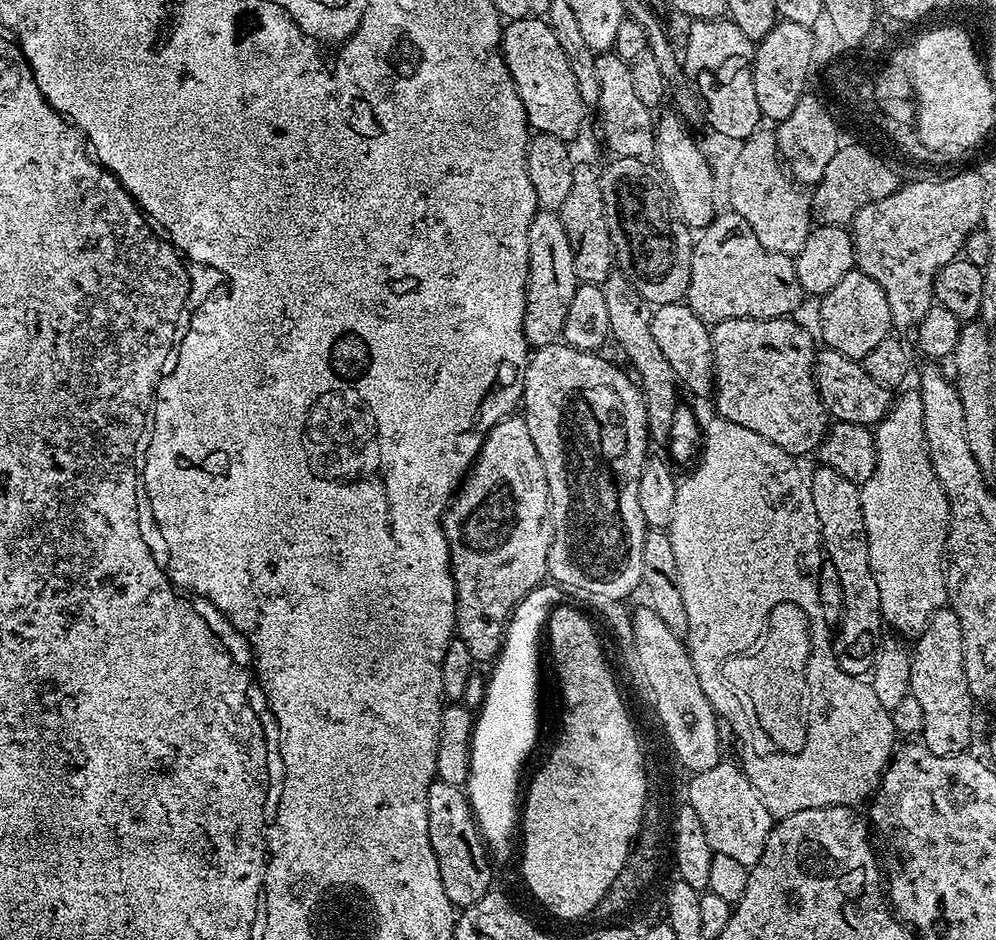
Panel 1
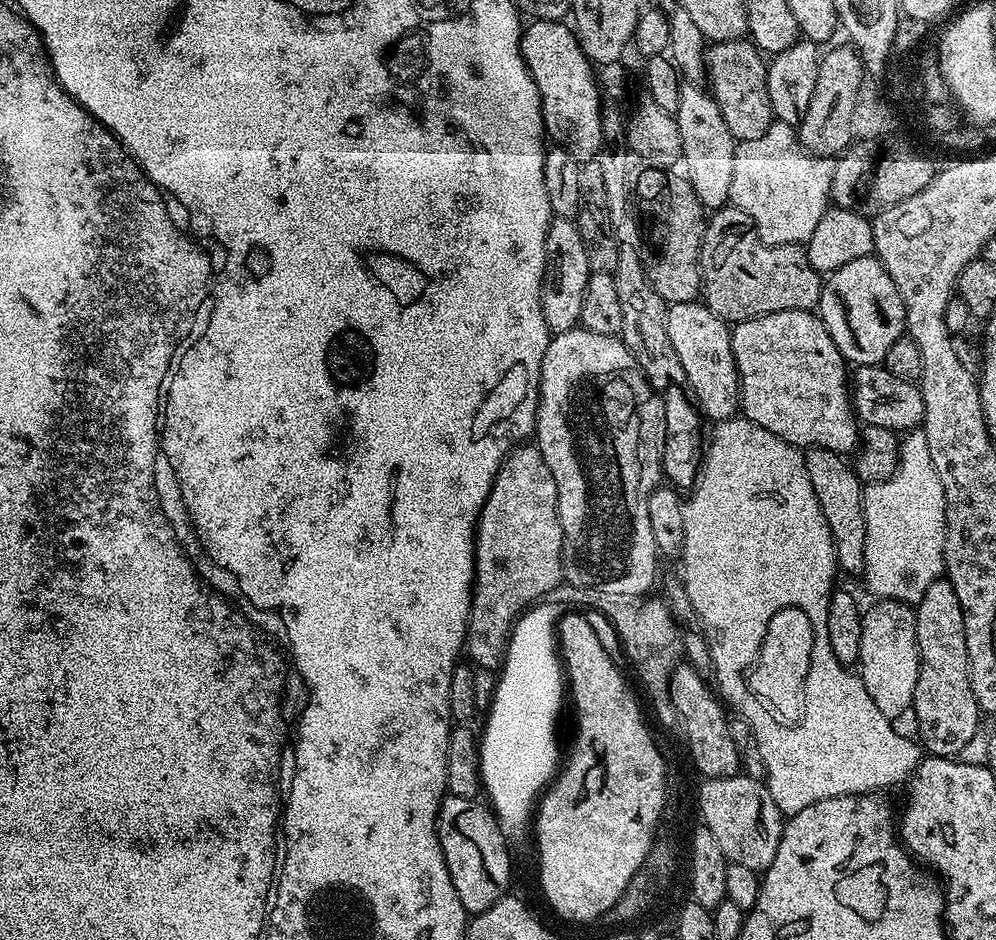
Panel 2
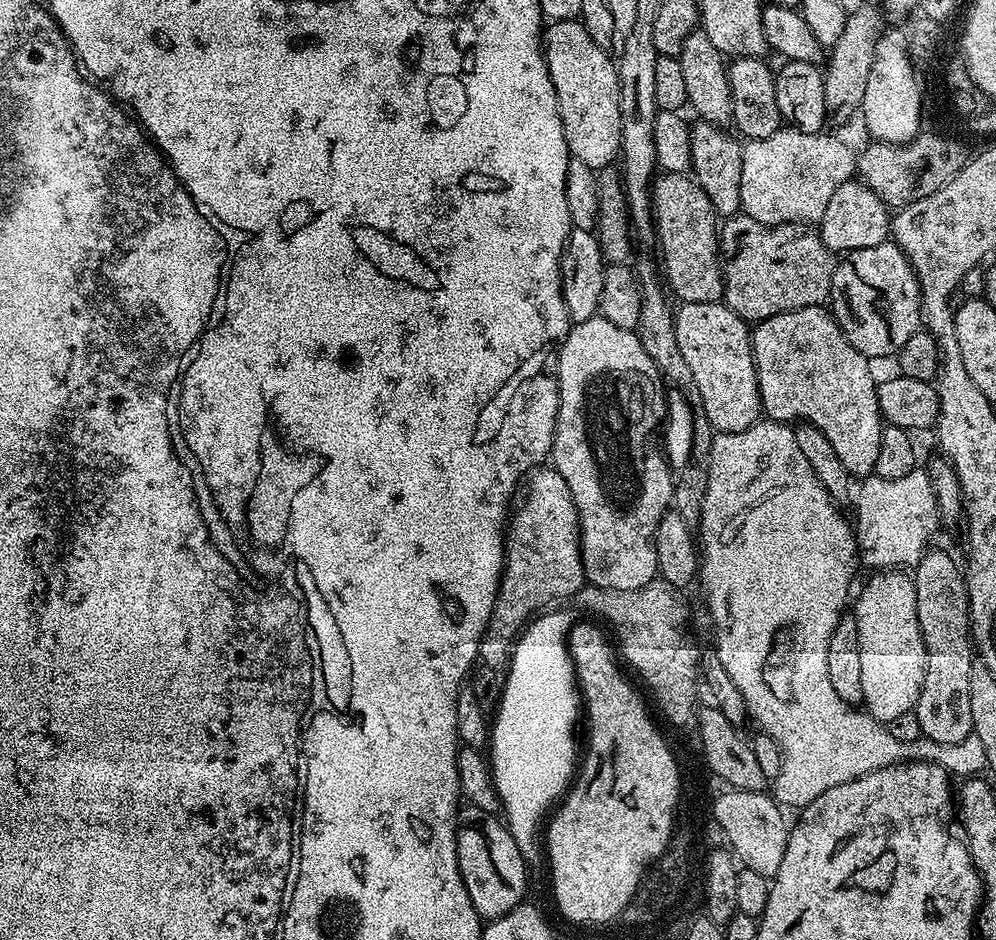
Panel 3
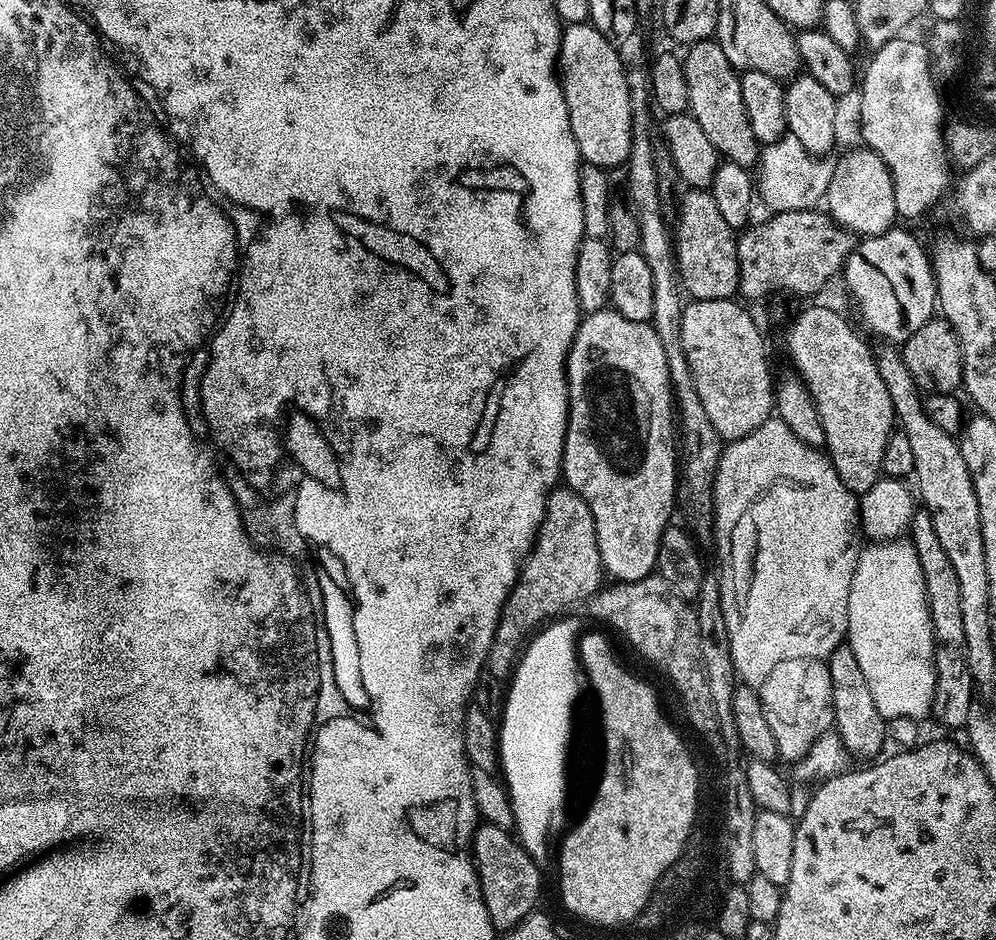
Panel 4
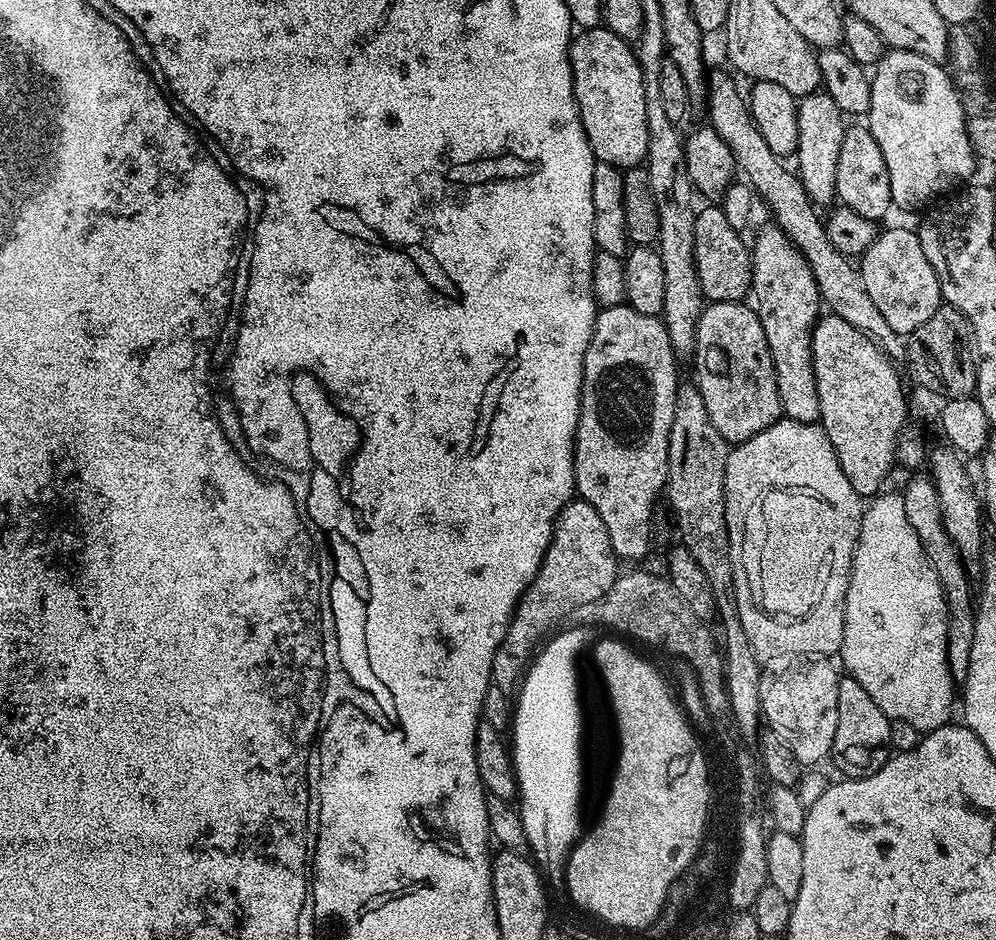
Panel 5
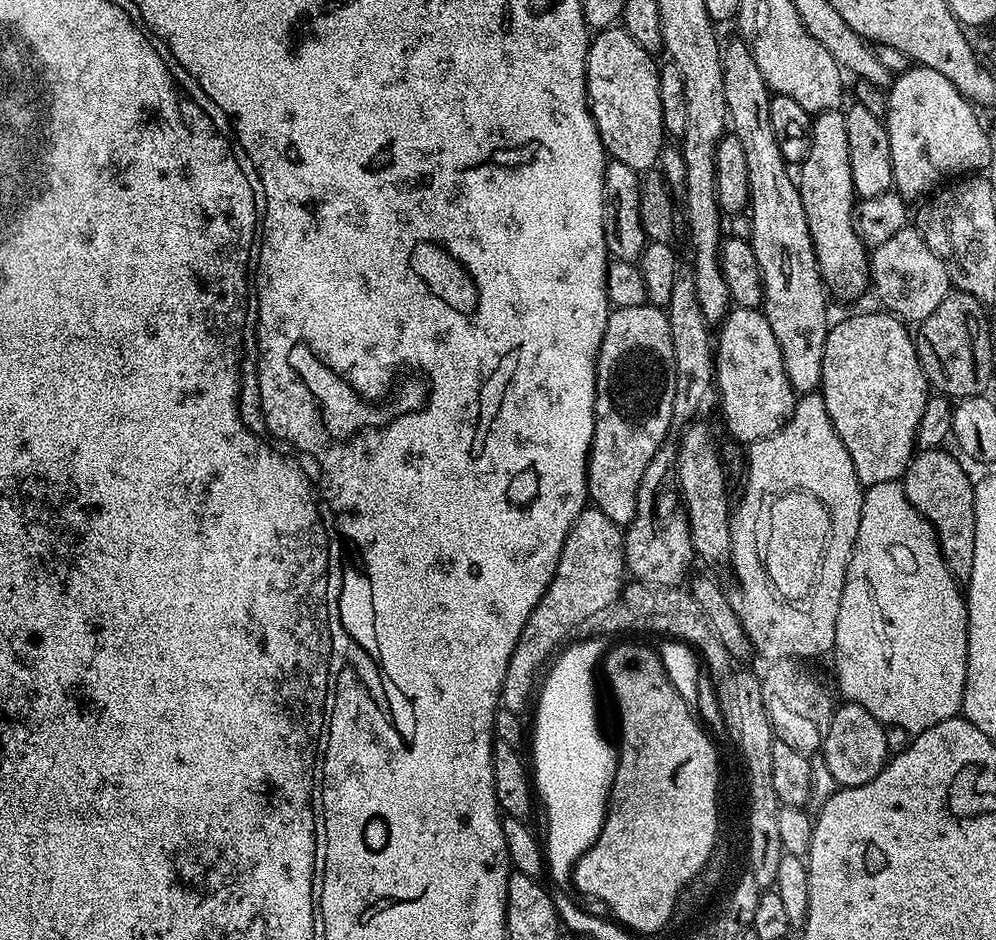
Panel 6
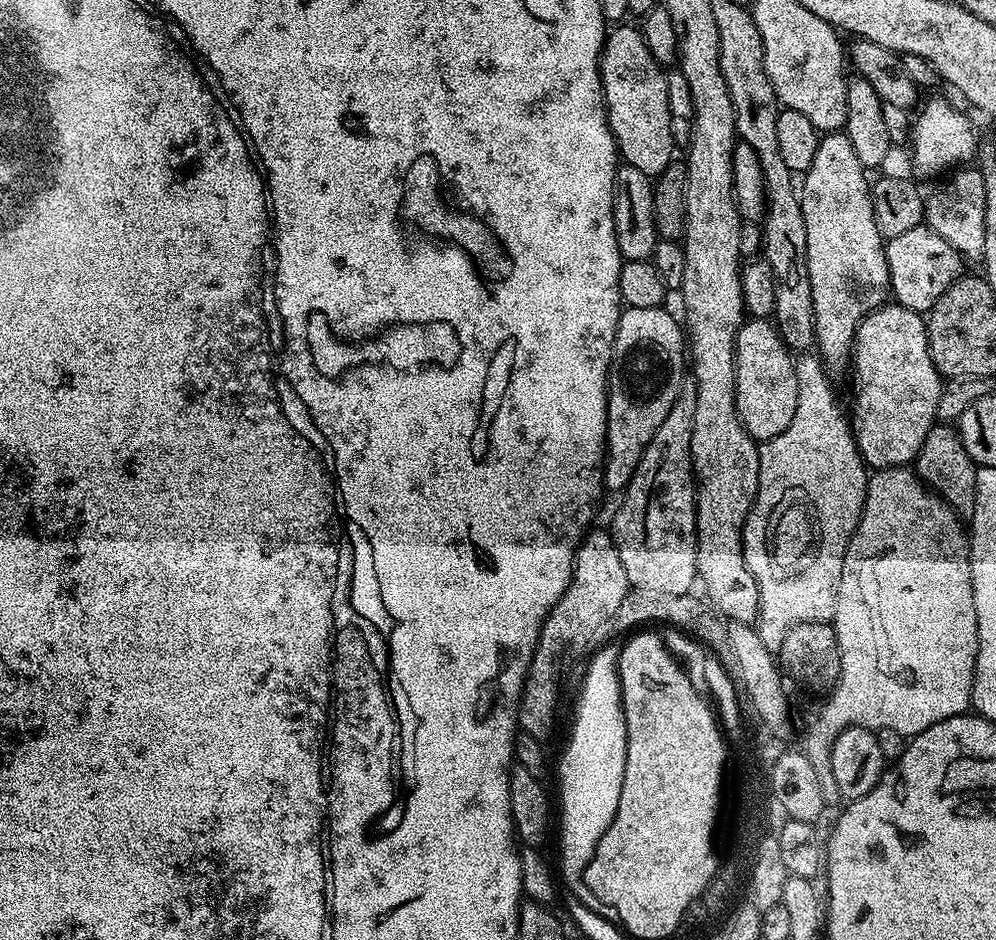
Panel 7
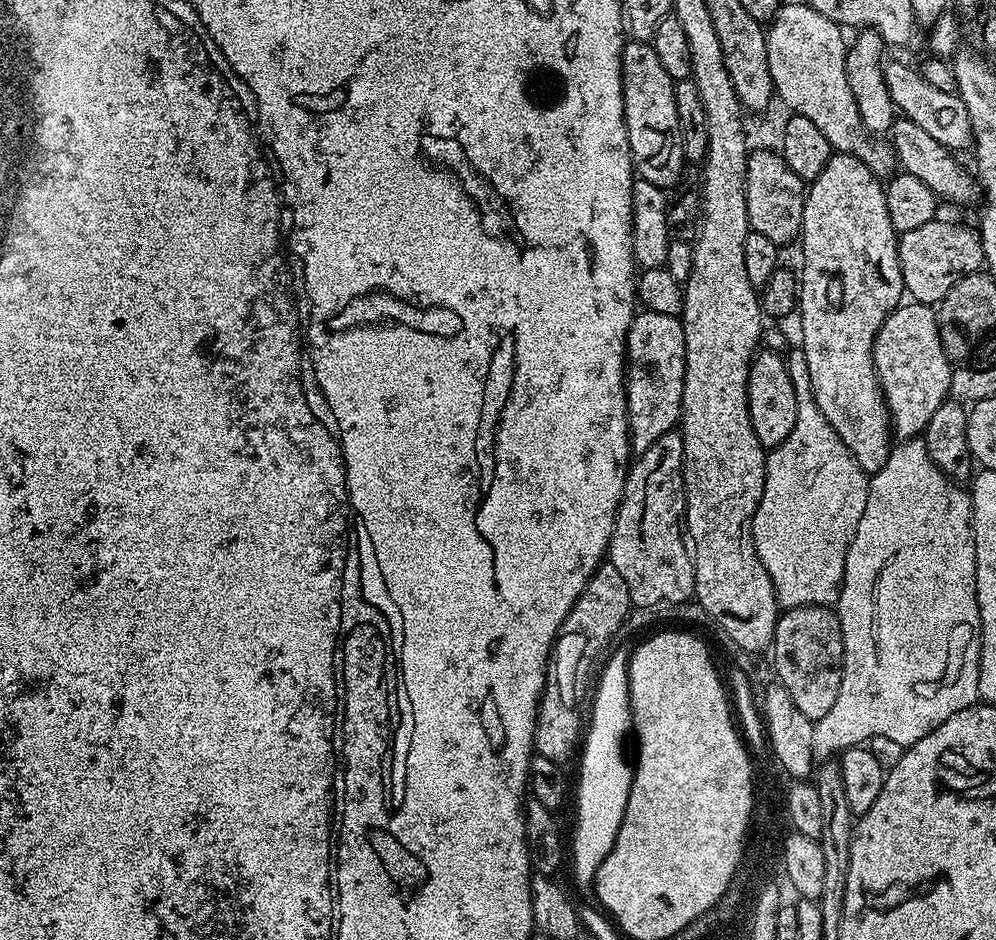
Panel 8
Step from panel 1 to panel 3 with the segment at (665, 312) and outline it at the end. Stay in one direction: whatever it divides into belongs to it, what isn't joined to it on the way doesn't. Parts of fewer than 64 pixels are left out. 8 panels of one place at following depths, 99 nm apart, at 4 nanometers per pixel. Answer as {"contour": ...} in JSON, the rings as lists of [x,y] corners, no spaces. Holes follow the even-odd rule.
{"contour":[[[723,302],[681,303],[679,307],[674,312],[678,347],[702,394],[706,418],[716,432],[746,430],[762,416],[749,321],[743,320]]]}

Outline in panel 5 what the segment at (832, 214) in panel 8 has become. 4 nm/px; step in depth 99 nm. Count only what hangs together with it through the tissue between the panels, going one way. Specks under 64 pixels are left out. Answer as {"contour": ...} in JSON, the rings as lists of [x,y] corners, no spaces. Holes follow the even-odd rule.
{"contour":[[[823,90],[799,97],[798,146],[794,157],[795,167],[806,194],[817,206],[831,205],[836,200],[836,179],[838,178],[838,154],[842,154],[842,138],[846,131],[845,113],[841,112],[838,102]]]}

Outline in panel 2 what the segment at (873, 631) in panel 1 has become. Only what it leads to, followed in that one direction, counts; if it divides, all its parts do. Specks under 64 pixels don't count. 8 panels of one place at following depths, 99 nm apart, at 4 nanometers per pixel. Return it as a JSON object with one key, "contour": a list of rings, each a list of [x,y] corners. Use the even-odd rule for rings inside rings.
{"contour":[[[812,446],[804,452],[804,465],[814,490],[814,498],[818,498],[818,506],[822,506],[822,514],[826,514],[826,526],[830,526],[830,534],[834,538],[839,571],[860,574],[866,562],[864,488],[862,481],[856,477],[855,467],[844,460],[847,459],[841,453],[831,452],[829,448]]]}

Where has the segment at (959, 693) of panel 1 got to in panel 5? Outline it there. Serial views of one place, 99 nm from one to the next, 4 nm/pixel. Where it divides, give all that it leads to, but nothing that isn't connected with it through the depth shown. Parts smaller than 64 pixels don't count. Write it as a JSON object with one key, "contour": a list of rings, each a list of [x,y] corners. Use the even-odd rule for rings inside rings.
{"contour":[[[916,474],[913,476],[916,477],[905,488],[902,488],[904,505],[906,506],[906,518],[910,522],[910,526],[914,526],[914,534],[918,534],[918,542],[922,542],[922,550],[926,554],[926,558],[930,562],[934,574],[938,576],[938,582],[942,584],[946,606],[948,607],[948,641],[946,642],[948,665],[950,666],[950,674],[953,681],[963,682],[970,666],[970,646],[974,646],[974,622],[976,621],[974,615],[974,588],[973,585],[972,588],[968,585],[970,577],[967,570],[964,569],[964,560],[958,554],[954,542],[950,542],[950,534],[946,534],[946,530],[944,529],[942,506],[938,502],[938,490],[934,486],[931,475]]]}

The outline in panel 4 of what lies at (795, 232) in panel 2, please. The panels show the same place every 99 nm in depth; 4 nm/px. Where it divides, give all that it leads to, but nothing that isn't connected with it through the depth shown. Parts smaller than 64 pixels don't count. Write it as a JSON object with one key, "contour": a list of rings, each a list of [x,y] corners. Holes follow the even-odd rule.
{"contour":[[[785,134],[776,143],[765,145],[756,170],[756,190],[760,199],[772,212],[797,212],[802,209],[815,209],[827,197],[830,178],[833,177],[835,161],[831,157],[818,157],[810,154],[798,138]]]}

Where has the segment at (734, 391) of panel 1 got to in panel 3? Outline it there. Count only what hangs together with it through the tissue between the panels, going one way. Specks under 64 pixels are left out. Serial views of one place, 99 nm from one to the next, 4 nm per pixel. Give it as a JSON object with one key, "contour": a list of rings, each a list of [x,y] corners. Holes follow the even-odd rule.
{"contour":[[[827,307],[795,308],[779,312],[759,321],[751,329],[752,356],[756,360],[760,407],[769,420],[781,422],[804,421],[813,424],[834,446],[842,466],[846,466],[849,477],[868,478],[876,471],[880,449],[882,417],[878,406],[877,377],[872,377],[869,357],[864,356],[844,337],[844,331],[836,325],[836,317]]]}

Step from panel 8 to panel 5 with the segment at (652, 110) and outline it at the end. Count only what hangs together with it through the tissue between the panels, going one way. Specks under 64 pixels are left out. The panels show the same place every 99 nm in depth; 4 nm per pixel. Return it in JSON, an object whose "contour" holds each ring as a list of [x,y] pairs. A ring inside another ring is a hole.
{"contour":[[[606,26],[585,28],[573,39],[568,49],[568,61],[572,67],[572,85],[580,111],[580,121],[590,142],[590,150],[597,161],[621,170],[643,165],[648,155],[646,90],[642,82],[642,66],[638,62],[633,45],[618,38],[618,34],[614,34]]]}

